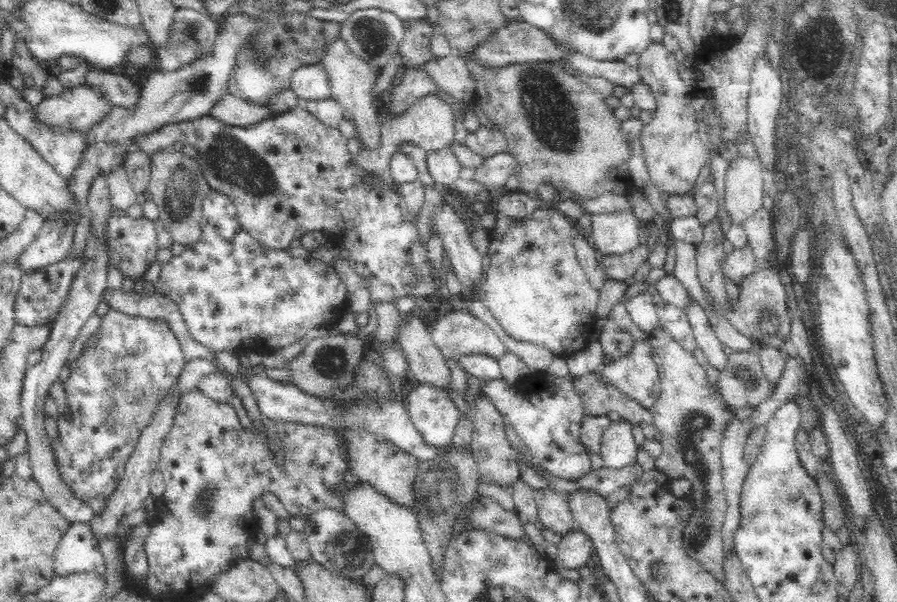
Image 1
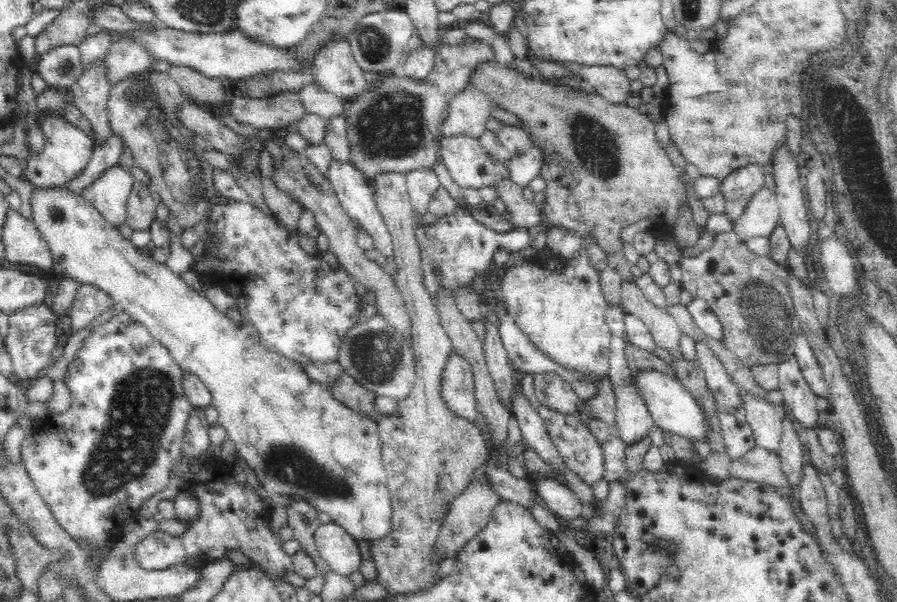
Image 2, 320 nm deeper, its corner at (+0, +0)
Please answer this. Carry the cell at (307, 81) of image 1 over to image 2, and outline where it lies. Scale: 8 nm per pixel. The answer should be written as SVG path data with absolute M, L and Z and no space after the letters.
M348 40L332 41L323 47L315 58L314 74L315 86L347 102L369 89Z

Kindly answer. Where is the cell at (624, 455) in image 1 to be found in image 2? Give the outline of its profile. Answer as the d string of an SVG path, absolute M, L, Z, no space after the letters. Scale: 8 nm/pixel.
M629 371L622 374L610 375L615 390L617 409L615 412L615 426L620 435L620 440L625 446L632 446L648 436L654 421L644 402L637 392L629 386Z

